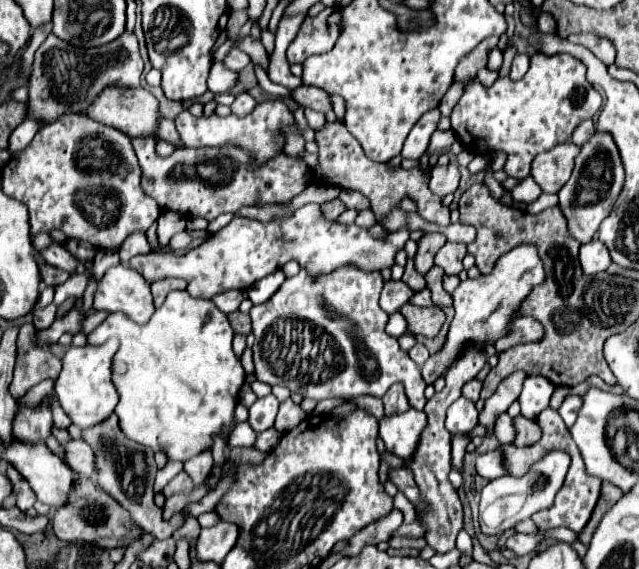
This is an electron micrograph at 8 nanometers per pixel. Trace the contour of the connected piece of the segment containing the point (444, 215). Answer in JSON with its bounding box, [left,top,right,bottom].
[313,121,451,225]

